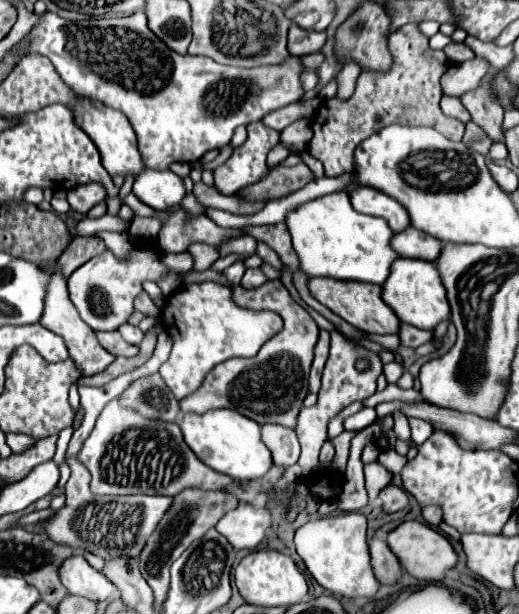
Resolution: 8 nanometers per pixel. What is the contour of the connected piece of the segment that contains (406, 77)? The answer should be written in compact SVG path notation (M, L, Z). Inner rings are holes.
M416 23L402 25L398 31L390 33L388 51L392 55L392 67L388 71L362 71L350 99L326 99L312 117L313 137L308 151L322 161L326 177L354 171L354 149L372 133L392 123L432 127L452 141L462 141L464 123L446 117L438 105L442 99L440 77L448 69L444 51L430 49L428 37L420 33Z

